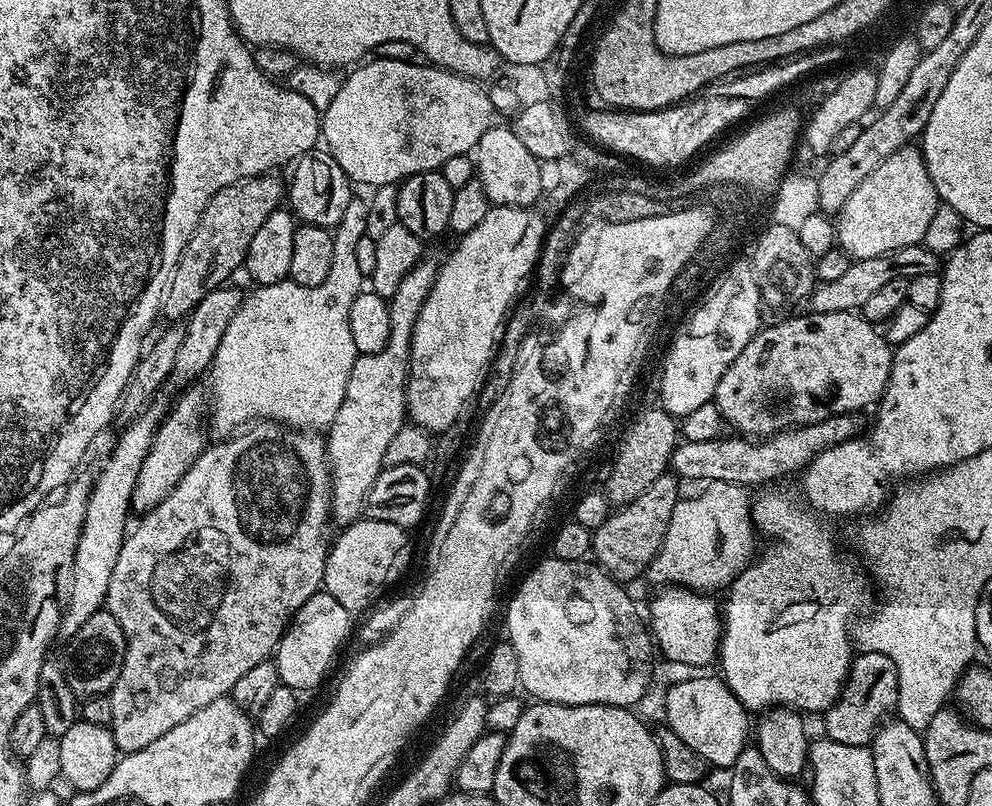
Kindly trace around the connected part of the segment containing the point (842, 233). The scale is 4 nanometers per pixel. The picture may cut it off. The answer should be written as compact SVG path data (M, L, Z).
M916 146L899 148L874 170L874 174L864 179L850 198L846 198L835 221L835 243L852 260L878 258L887 252L921 243L941 203L926 170L923 151Z

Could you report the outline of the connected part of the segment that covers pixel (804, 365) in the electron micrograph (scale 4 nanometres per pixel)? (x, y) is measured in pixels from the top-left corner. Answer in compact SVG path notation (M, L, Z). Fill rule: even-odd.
M811 310L805 311L805 316L792 316L789 320L780 320L777 324L761 327L756 333L756 337L746 346L746 350L742 350L742 354L738 354L738 358L734 358L734 362L730 362L730 366L726 370L726 374L722 374L722 378L716 387L716 395L714 403L720 411L721 421L733 424L735 431L745 438L763 438L765 436L773 436L779 432L785 432L787 428L794 428L803 424L817 424L831 416L842 416L845 414L855 413L856 408L864 408L867 404L875 405L880 399L880 395L884 392L884 387L888 384L888 375L892 369L893 349L884 338L883 331L875 323L872 323L861 314L856 312L831 312L830 314L822 314Z

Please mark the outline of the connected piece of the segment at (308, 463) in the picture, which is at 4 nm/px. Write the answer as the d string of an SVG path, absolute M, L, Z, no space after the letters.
M256 422L239 434L221 440L224 440L221 444L209 443L180 479L178 486L170 490L168 497L139 517L140 525L125 535L118 562L114 562L114 574L110 574L106 610L118 618L118 626L122 626L122 634L126 638L122 674L118 674L118 682L114 682L110 693L114 706L110 727L117 749L124 754L150 746L150 742L154 742L154 738L162 738L166 730L174 730L178 722L186 722L186 718L198 714L202 706L225 699L242 674L250 674L254 666L275 653L296 611L308 598L321 591L324 582L330 547L328 524L332 514L332 471L328 469L325 437L312 430L289 428L275 422Z

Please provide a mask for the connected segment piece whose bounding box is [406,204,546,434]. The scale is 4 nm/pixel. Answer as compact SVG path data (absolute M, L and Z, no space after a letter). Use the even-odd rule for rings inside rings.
M505 204L489 207L486 218L482 218L479 226L474 226L474 230L463 233L459 237L460 240L456 244L456 249L445 258L436 269L436 281L430 290L430 294L426 298L426 302L422 302L422 310L418 314L418 322L414 322L412 327L412 349L408 355L408 386L406 388L406 398L408 399L407 419L411 421L415 427L423 428L429 434L442 433L450 422L454 422L462 411L462 406L466 400L477 395L478 389L481 387L482 381L485 379L486 373L489 371L490 365L498 351L500 337L504 330L504 325L508 319L508 313L513 307L514 301L521 295L520 283L524 279L533 275L536 259L540 256L540 247L544 241L546 231L546 220L539 211L533 210L531 207L511 208Z

